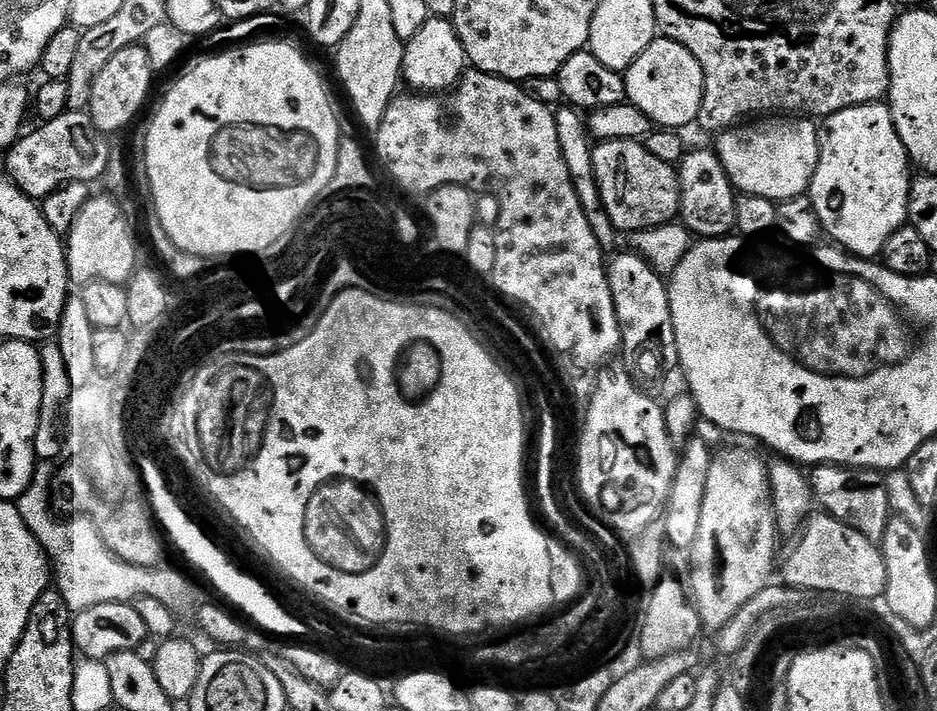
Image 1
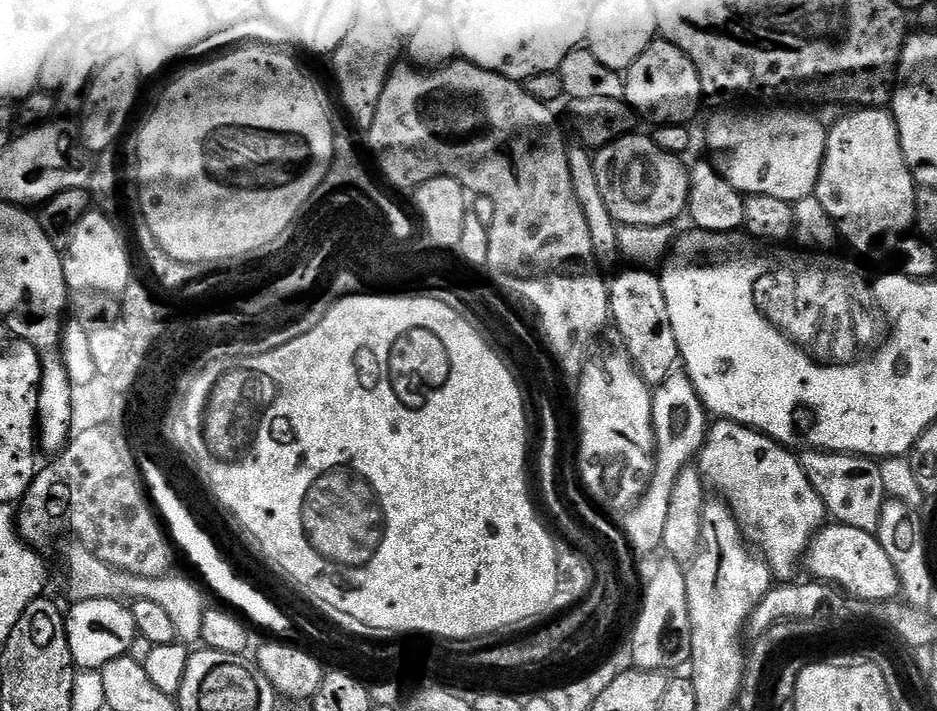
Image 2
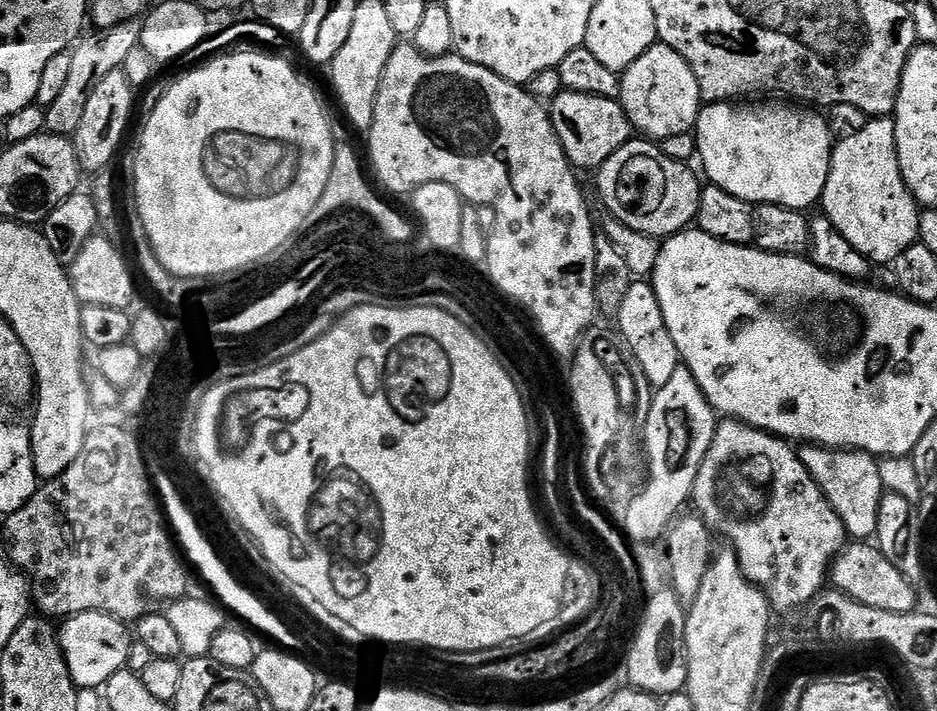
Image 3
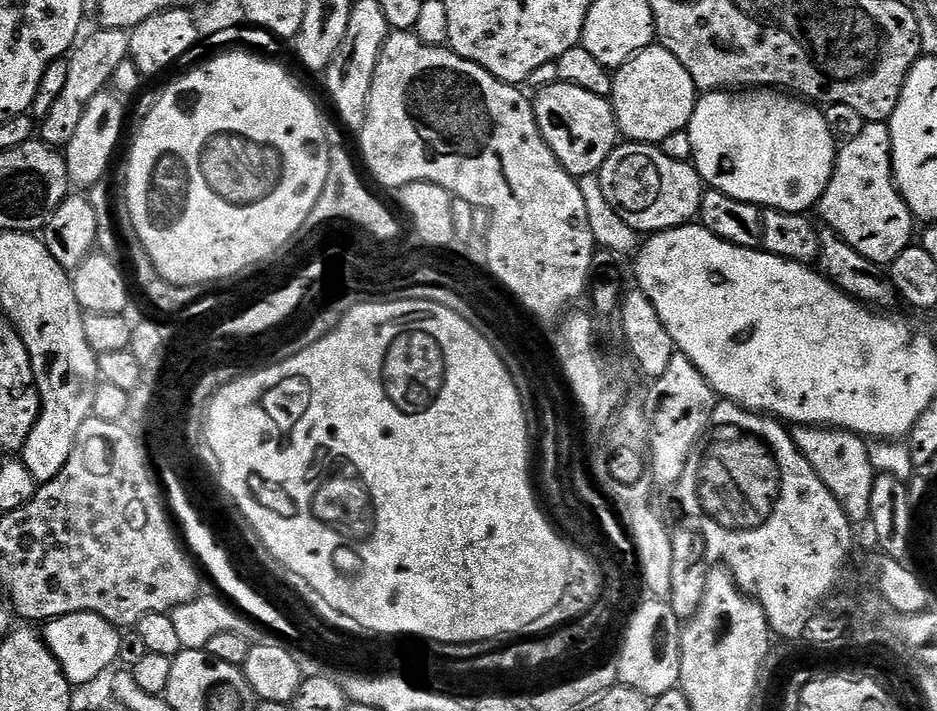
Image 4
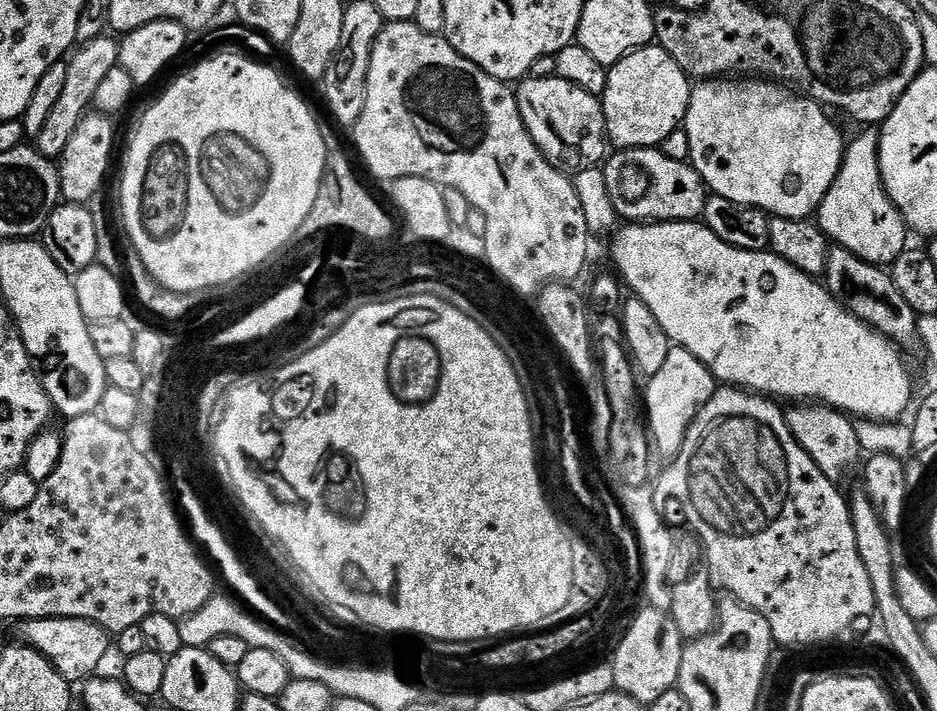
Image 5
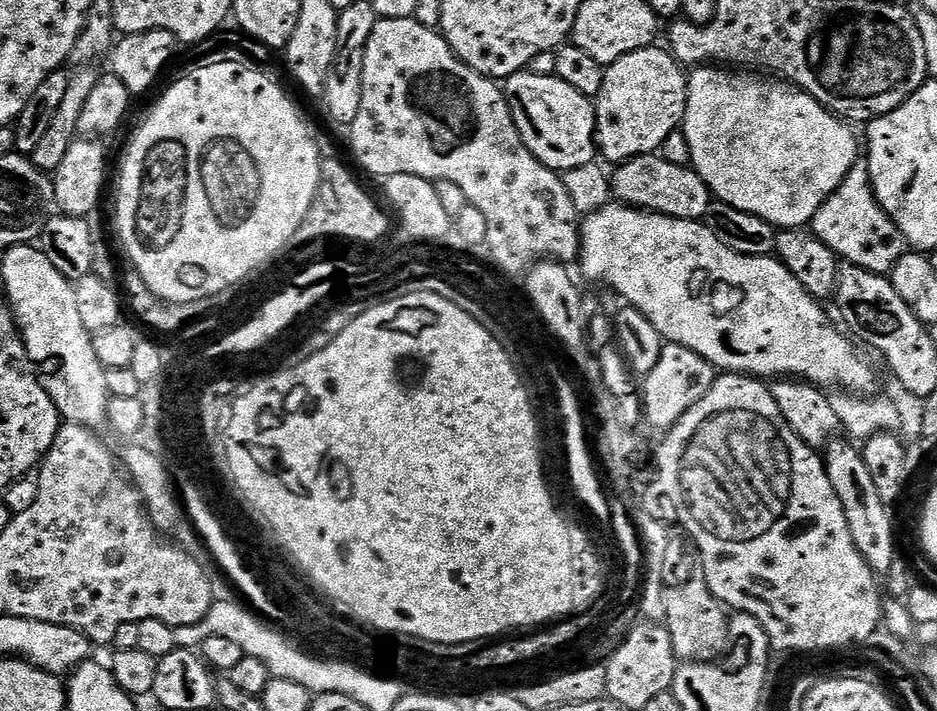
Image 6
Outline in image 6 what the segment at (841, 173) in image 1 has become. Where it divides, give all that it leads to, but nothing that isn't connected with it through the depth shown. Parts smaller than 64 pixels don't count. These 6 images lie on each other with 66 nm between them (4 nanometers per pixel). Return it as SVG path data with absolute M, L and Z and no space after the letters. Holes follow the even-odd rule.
M857 162L830 198L814 214L810 231L841 261L862 266L871 272L891 273L906 251L906 241L895 222L882 210L872 189L868 165Z

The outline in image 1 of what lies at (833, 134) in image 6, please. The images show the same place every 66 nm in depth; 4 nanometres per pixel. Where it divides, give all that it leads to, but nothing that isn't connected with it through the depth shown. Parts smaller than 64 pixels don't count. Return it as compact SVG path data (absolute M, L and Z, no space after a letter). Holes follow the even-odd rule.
M776 118L773 120L776 121L773 124L766 125L764 128L766 135L773 136L776 139L773 144L752 144L749 146L748 152L735 152L731 144L731 135L733 133L725 130L715 137L716 145L714 145L714 151L720 157L726 174L740 192L758 194L762 198L770 198L779 202L781 200L789 200L795 196L805 195L811 189L814 164L814 128L812 132L813 121L808 118Z

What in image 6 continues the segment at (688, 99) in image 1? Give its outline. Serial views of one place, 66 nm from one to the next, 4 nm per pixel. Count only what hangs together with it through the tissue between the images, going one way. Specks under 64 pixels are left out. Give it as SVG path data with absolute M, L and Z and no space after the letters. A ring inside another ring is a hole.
M643 48L607 65L602 90L594 103L596 146L609 165L619 166L625 160L659 153L662 142L683 125L688 76L671 51L661 48Z

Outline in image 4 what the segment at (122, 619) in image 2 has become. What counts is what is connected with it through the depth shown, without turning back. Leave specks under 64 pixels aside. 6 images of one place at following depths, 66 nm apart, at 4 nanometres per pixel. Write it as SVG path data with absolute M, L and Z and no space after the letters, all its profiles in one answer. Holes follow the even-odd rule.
M79 612L66 614L47 621L42 628L42 639L48 649L58 658L62 670L66 674L68 683L73 686L88 684L96 680L120 656L121 629L106 622L98 614Z

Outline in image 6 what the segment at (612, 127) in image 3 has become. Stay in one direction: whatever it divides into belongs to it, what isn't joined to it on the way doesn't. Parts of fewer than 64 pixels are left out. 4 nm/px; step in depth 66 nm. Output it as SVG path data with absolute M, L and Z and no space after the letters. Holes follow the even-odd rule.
M530 71L515 72L503 81L504 97L510 106L510 114L520 131L522 142L552 172L565 173L578 166L586 166L597 159L596 146L596 105L586 94L578 94L574 86L562 82L556 76L543 76Z

